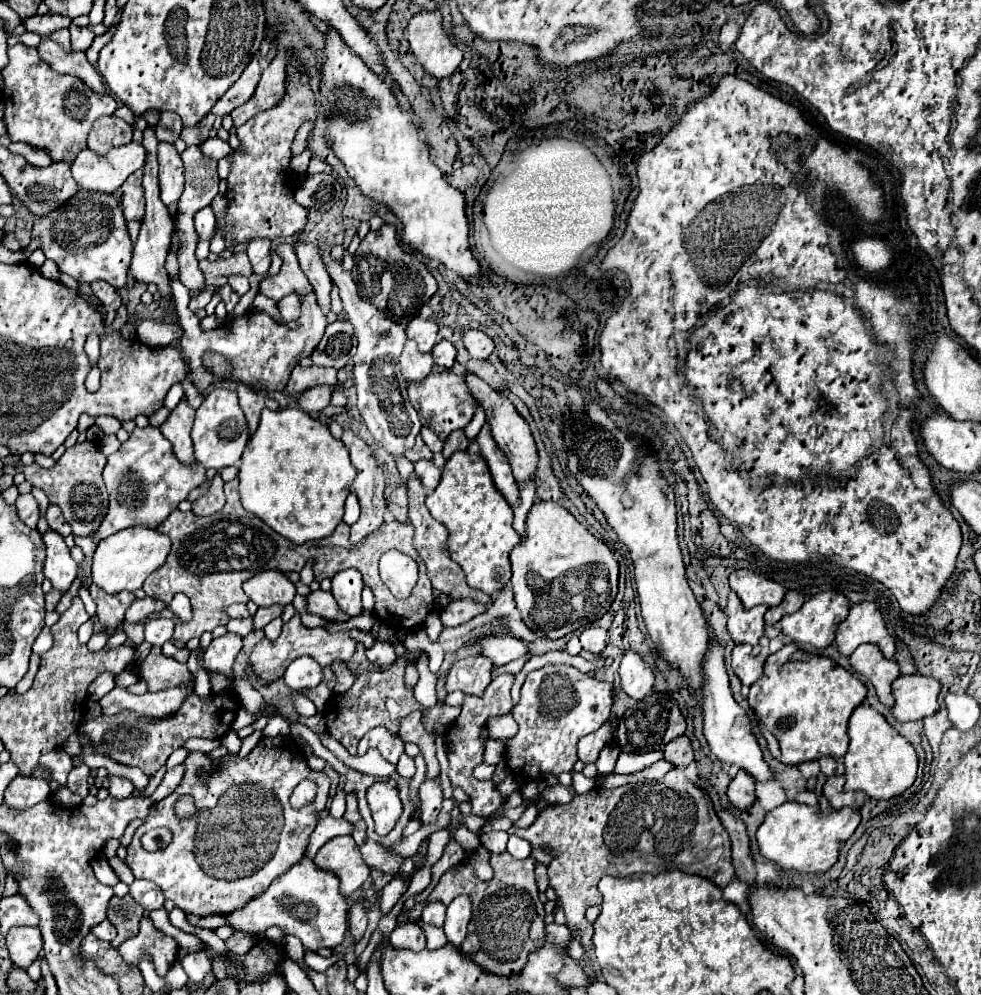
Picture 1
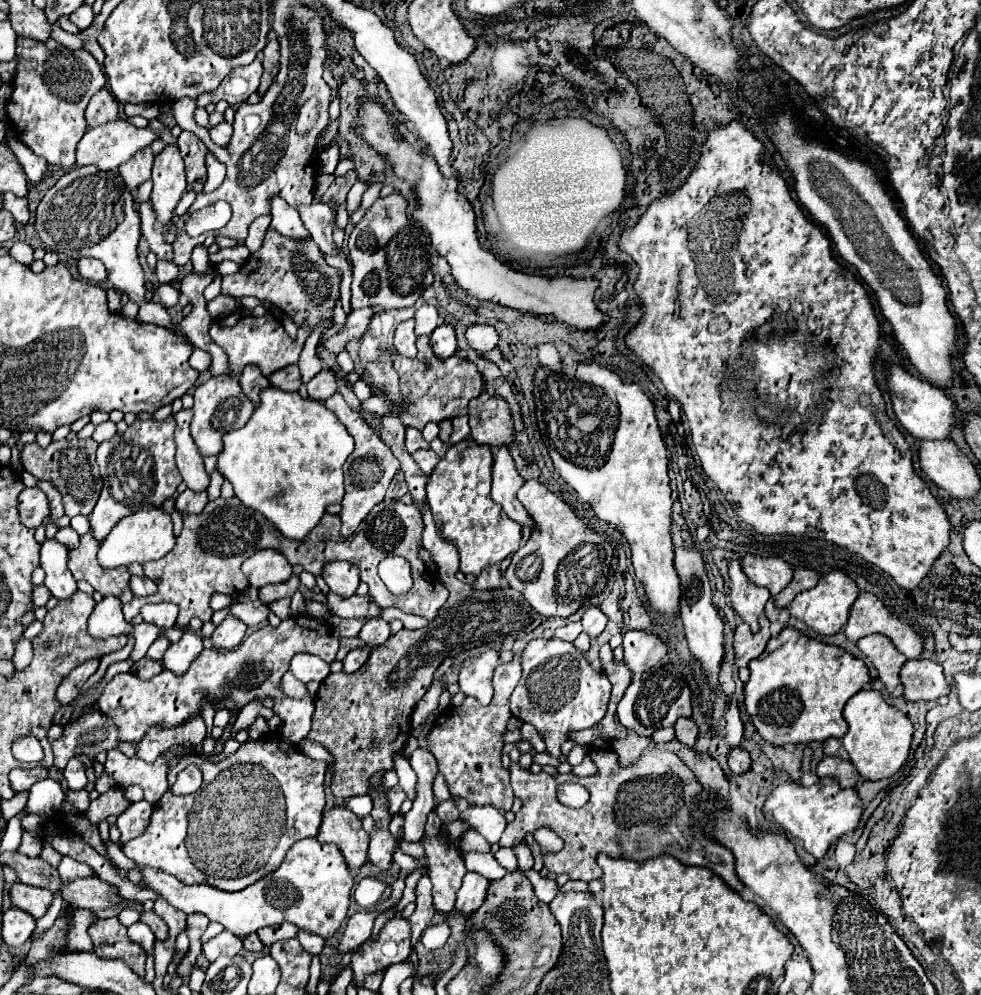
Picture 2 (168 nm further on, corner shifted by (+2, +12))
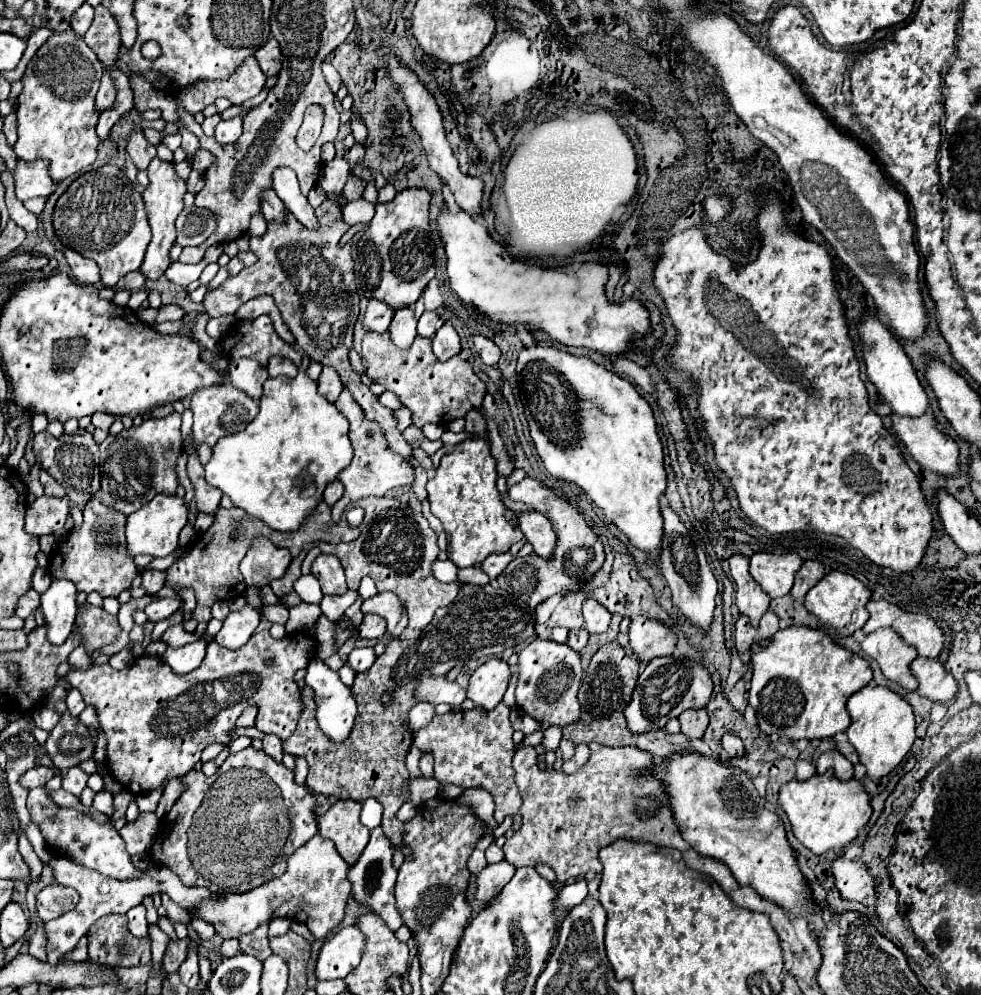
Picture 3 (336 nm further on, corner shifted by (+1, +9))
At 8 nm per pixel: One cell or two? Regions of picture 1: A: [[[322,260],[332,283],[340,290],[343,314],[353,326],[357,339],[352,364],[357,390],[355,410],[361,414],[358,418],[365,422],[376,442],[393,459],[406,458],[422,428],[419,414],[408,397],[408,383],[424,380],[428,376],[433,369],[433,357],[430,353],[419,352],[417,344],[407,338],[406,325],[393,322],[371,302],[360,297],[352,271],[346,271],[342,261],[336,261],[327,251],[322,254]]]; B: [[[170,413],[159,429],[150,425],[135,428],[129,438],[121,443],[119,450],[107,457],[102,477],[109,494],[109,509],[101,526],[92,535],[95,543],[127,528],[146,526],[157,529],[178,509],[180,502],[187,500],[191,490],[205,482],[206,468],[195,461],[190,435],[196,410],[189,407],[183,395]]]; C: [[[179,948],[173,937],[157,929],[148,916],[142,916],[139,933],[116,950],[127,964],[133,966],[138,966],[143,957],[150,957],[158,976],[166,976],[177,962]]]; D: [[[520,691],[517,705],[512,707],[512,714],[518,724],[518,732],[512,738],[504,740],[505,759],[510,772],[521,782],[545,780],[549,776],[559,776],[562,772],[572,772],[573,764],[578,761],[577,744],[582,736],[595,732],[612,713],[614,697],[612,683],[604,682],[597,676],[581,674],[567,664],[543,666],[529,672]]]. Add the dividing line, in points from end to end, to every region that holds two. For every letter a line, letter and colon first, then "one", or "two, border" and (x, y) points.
A: two, border (407, 338), (404, 341), (398, 362), (402, 376), (408, 382)
B: two, border (159, 429), (160, 433), (171, 445), (173, 454), (179, 460), (188, 464), (194, 462)
C: one
D: one

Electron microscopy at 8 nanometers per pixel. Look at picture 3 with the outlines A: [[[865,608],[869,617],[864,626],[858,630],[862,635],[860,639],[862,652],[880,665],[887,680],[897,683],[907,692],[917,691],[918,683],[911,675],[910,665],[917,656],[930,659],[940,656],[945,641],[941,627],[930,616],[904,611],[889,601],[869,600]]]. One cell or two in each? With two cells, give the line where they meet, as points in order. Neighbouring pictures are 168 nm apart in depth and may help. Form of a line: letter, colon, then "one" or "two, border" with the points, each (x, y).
A: two, border (862, 637), (874, 630), (890, 627), (913, 648), (917, 655)

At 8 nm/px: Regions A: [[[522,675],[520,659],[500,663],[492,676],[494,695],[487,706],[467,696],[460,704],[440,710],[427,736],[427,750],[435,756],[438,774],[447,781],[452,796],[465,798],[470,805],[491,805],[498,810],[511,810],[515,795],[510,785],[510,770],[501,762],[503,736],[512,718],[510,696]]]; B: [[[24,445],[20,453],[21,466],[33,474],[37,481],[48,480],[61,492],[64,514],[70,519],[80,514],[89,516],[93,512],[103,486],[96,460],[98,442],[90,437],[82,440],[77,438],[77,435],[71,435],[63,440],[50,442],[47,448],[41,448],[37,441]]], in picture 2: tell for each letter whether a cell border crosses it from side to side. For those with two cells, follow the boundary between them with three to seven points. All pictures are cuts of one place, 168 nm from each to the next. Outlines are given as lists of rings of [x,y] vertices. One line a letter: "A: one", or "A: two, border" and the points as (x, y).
A: one
B: one

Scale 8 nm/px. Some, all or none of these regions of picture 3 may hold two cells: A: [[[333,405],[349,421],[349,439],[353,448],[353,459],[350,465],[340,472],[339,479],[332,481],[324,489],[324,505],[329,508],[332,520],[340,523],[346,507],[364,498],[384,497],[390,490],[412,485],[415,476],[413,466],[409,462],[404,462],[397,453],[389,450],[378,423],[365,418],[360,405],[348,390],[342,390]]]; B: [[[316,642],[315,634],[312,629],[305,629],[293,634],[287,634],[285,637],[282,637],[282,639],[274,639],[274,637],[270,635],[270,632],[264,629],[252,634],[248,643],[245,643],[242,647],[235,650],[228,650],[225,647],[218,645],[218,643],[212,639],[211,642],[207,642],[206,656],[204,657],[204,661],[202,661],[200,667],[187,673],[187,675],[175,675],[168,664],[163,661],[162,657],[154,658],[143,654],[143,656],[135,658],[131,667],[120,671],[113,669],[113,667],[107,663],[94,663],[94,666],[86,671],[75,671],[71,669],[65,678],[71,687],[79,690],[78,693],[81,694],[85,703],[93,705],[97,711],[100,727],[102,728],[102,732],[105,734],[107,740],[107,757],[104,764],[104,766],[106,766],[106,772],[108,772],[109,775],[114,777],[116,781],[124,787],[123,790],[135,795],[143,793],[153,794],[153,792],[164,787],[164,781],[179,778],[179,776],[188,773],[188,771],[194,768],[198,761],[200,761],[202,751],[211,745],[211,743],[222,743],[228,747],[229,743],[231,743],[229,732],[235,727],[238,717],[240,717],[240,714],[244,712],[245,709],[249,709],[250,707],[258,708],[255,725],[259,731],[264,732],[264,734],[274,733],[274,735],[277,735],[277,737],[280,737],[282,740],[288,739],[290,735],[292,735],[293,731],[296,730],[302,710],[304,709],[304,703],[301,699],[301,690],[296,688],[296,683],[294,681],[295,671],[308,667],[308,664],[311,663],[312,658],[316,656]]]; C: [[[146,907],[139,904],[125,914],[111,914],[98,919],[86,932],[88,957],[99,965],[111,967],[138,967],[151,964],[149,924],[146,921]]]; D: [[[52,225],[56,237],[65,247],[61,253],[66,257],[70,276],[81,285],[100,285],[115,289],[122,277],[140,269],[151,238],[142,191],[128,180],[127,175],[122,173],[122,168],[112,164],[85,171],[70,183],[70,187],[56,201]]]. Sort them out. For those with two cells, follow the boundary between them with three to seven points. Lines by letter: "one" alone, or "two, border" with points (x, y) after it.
A: two, border (339, 479), (343, 486), (343, 492), (329, 509)
B: one
C: two, border (125, 914), (127, 917), (127, 928), (134, 935), (148, 936)
D: two, border (65, 249), (75, 250), (91, 258), (99, 267), (100, 284)

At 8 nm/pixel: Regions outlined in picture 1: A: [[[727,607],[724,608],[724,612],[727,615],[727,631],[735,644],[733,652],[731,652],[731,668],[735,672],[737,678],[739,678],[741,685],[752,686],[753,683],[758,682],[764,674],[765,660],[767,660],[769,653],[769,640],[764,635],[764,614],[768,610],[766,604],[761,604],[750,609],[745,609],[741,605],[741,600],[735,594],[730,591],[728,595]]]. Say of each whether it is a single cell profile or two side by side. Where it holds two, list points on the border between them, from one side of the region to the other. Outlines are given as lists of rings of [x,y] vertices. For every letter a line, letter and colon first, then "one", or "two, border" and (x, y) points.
A: two, border (763, 634), (755, 653), (751, 651), (748, 643), (735, 644)

